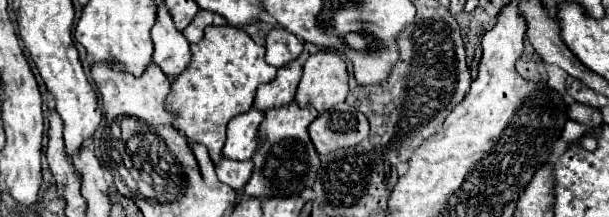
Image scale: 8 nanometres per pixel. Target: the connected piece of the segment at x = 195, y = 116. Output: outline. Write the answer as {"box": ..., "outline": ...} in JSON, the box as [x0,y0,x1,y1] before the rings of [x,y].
{"box":[169,24,277,164],"outline":[[[229,24],[207,26],[203,40],[191,44],[191,50],[191,64],[173,82],[169,110],[177,112],[175,128],[181,130],[189,140],[207,146],[211,160],[217,164],[221,160],[229,120],[251,110],[257,86],[271,82],[277,68],[265,62],[265,46],[255,44],[245,30]]]}

